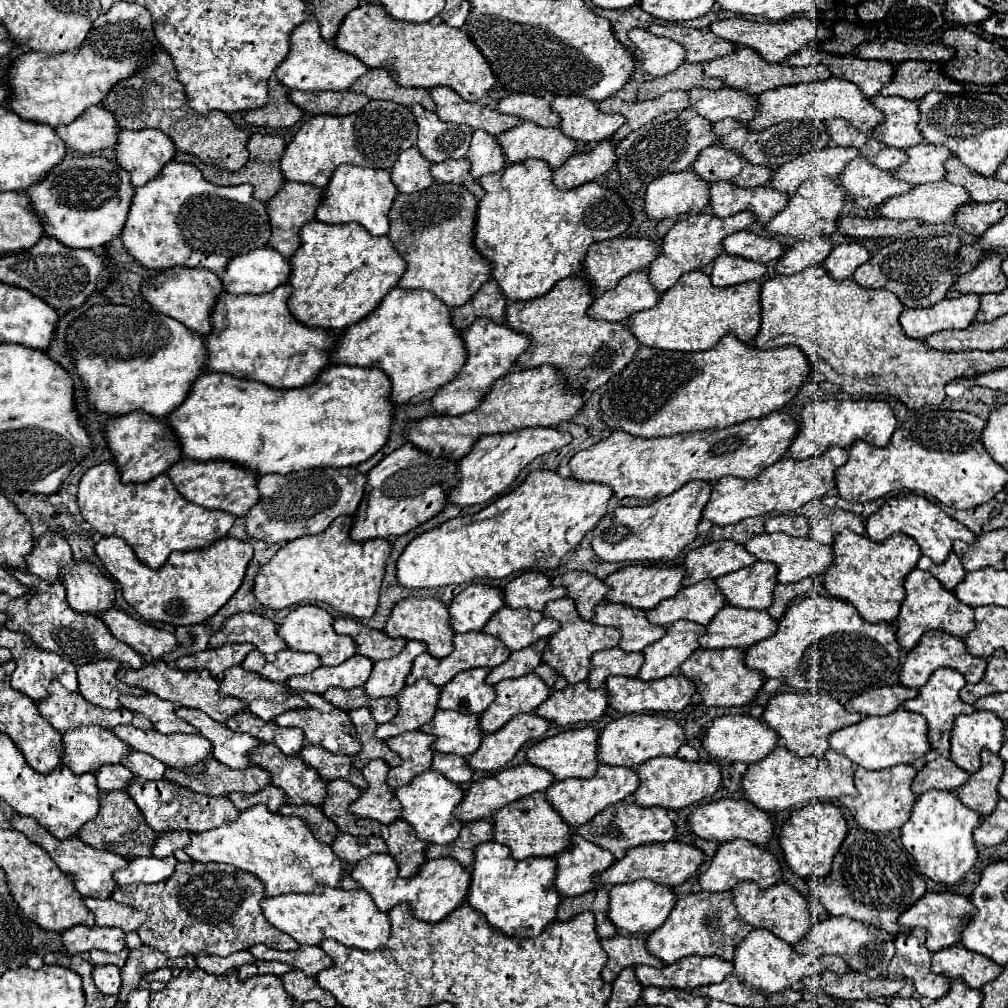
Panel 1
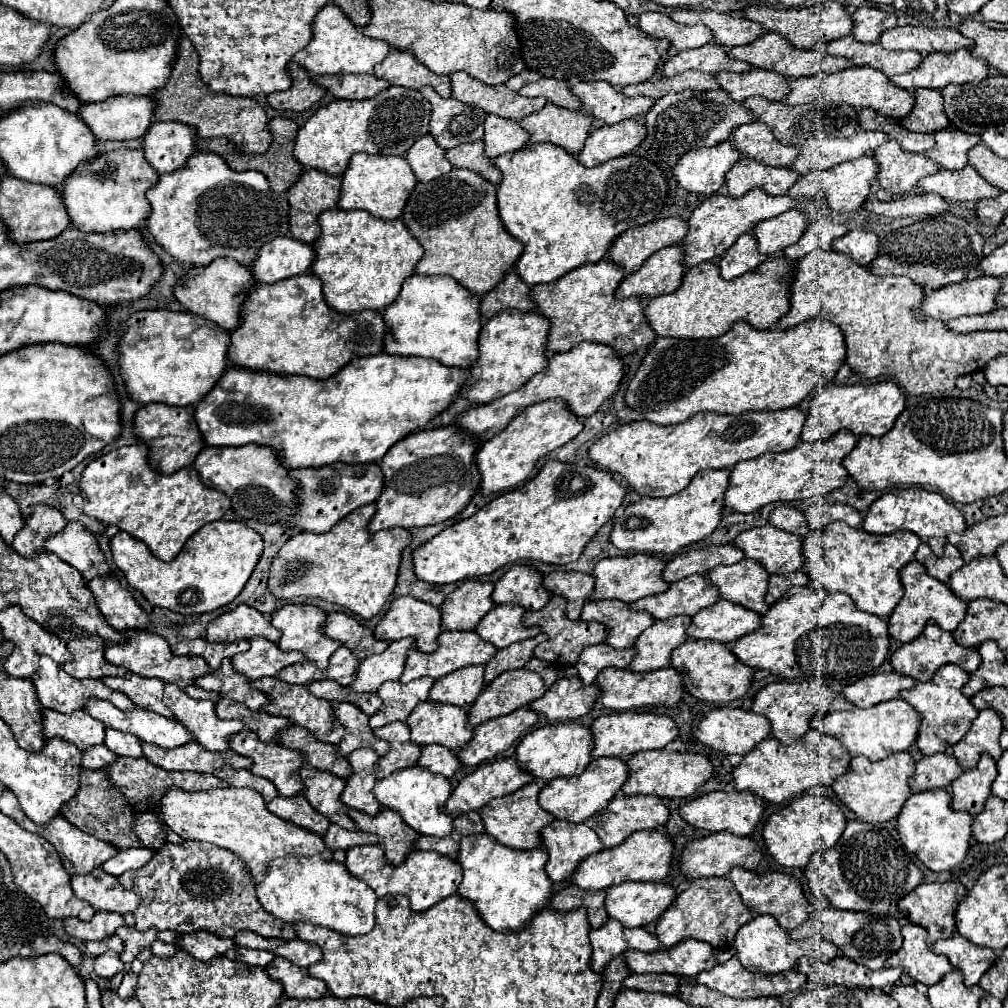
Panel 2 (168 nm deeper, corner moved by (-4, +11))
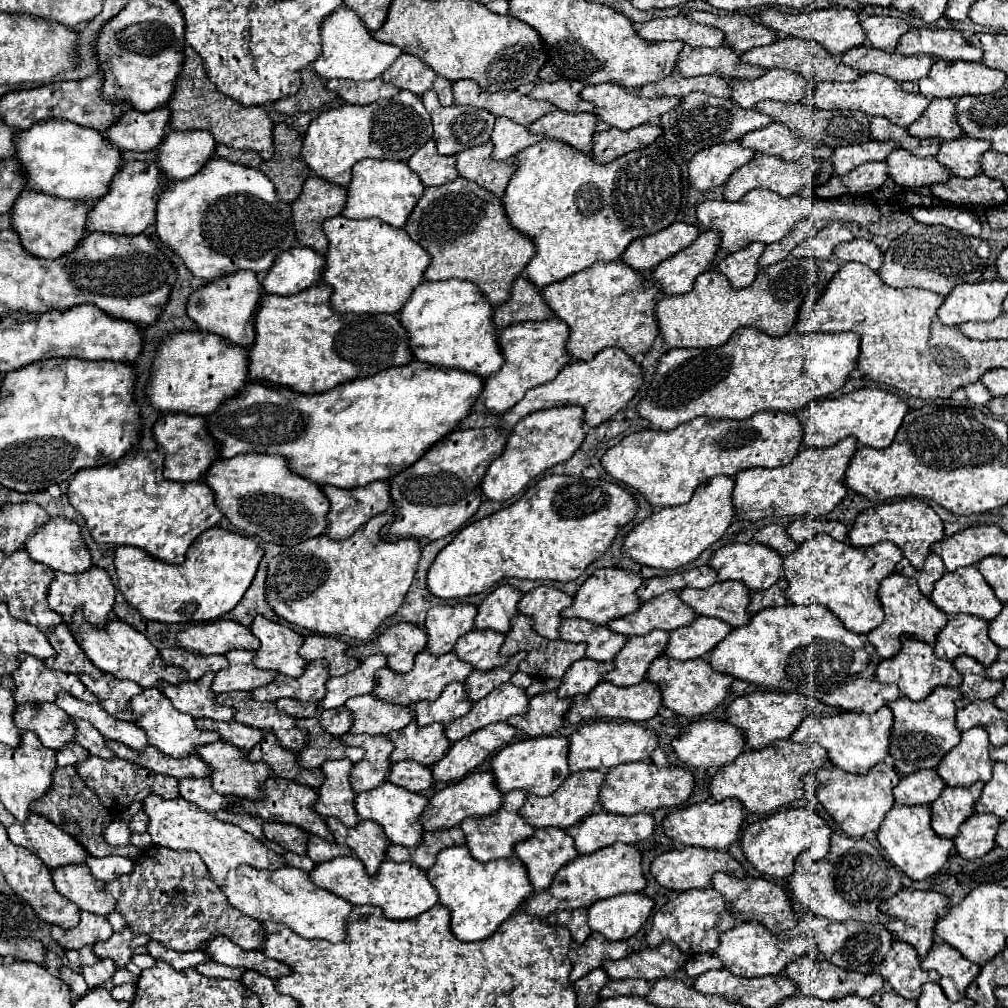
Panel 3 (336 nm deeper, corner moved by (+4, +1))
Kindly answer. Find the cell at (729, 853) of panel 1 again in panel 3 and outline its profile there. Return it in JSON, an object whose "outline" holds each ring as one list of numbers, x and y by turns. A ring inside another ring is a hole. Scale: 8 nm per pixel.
{"outline":[[684,847,684,849,674,849,674,851,666,851,662,855,658,855,652,865,650,865,650,873,654,875,654,879,666,887,666,889,674,889,674,891,688,891,688,889,706,889,712,881,712,873,722,871,734,877,744,877,746,871,742,869,742,865,738,861,734,861,726,851,714,851,714,849,702,849,702,847]]}

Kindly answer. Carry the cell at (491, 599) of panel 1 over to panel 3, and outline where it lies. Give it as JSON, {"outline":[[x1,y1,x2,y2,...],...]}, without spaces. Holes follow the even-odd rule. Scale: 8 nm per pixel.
{"outline":[[442,605,430,609,424,623,428,635,426,649,436,657,450,653,456,641,474,629,474,617,474,605]]}

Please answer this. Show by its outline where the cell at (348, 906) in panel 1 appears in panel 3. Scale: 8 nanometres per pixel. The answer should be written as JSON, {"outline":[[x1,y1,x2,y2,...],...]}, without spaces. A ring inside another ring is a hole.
{"outline":[[242,865,226,875,226,883,220,889,232,907,256,921,282,923,306,939,326,939,330,943,346,939,346,917,352,911,352,905,330,891,320,891,320,887,310,881,308,873,300,869,280,867,260,871]]}

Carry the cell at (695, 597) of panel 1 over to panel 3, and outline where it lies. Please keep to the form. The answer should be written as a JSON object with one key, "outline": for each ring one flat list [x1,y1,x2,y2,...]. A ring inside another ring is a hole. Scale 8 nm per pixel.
{"outline":[[666,591,664,595,658,595,642,603,634,613,606,623,606,627,610,627,610,631,616,631,620,635,632,637,632,635,646,635,654,629,672,631,688,625,694,617,696,617,694,611,680,601,676,591]]}

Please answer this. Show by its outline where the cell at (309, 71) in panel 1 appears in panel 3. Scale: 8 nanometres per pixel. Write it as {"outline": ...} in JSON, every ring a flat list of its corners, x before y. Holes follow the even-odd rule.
{"outline":[[342,5,322,25,322,53,312,63,312,67,326,81,328,79,366,81,366,79,380,77,400,55,402,55,400,47,376,41,372,33,366,29,366,25,362,23,362,19,358,17,358,13]]}

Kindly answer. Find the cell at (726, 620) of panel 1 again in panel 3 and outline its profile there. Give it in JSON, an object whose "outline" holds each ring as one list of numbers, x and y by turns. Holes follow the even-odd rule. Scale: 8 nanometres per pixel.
{"outline":[[696,617,690,625,670,631,664,655,680,661,704,657,730,633,730,629,728,623,722,623,716,617]]}

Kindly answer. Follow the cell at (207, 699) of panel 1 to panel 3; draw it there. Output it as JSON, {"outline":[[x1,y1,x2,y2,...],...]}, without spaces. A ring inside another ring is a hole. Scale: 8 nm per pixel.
{"outline":[[74,611,70,631,74,633,76,641,80,643,80,647,88,655,88,659,98,669,102,669,102,671,106,671,106,673,110,673,118,679,134,681,144,689,146,687,158,687,160,689,160,681,166,681,166,683,172,683,172,685,186,681,186,671,184,669,178,669,178,667,172,667,172,665,160,665,160,663,156,665,156,661,162,661,158,649,140,631,136,631,132,625,128,625,128,623,116,619,116,617,112,617,110,623,106,623,106,627,94,627,84,619,82,611]]}

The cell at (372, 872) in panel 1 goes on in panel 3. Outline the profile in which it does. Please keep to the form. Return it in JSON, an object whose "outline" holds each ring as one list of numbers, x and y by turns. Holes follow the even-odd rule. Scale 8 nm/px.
{"outline":[[338,857,314,865,308,875,316,887,346,899,350,905,378,905,388,919,410,919,438,903,438,893,430,885,426,873,414,867,410,861,394,863,390,859,384,859,384,863,378,867,378,873,370,877,366,875,358,857]]}

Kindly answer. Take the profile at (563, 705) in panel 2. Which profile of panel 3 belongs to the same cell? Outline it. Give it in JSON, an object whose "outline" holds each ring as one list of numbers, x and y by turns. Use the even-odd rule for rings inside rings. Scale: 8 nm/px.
{"outline":[[544,691,530,699,528,713,522,717,510,717,506,723,524,731,530,737,552,735,556,729,562,727,564,715,570,709,572,699,560,699,556,691]]}

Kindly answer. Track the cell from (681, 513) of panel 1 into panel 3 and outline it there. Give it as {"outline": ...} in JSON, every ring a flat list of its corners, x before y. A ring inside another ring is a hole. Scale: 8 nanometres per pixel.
{"outline":[[714,477,708,483,702,483,694,497,678,507,666,507,654,511,648,519,636,525,628,537,624,539,624,553,648,567,656,569,678,569,690,561,694,561,704,549,714,545,724,531,730,527,736,509,732,505,734,479,732,477]]}

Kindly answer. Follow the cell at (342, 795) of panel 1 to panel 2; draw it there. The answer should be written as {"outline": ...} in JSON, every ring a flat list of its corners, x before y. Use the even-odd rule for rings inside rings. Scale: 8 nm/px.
{"outline":[[310,765,300,769,300,777,304,783,304,797,318,813,348,831,356,829,356,823,348,815,348,807,340,799,346,779,334,777,322,769,310,769]]}

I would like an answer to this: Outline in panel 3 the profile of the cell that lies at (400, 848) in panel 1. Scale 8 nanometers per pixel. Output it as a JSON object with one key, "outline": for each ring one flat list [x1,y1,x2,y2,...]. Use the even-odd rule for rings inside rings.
{"outline":[[328,817,326,825,336,843,344,843,356,853,368,875,378,871,378,865,386,859,386,847,390,845,378,823,360,821,356,827,344,827,336,817]]}

